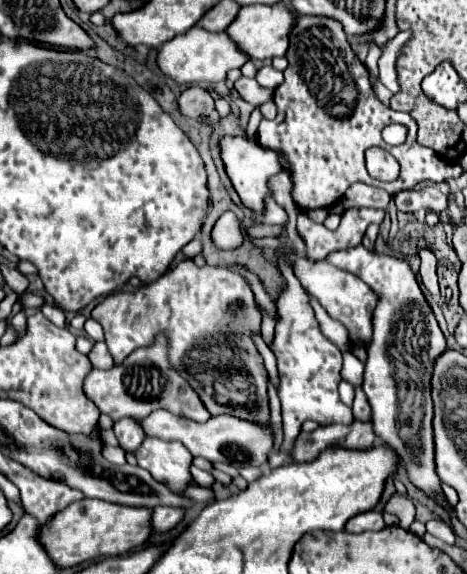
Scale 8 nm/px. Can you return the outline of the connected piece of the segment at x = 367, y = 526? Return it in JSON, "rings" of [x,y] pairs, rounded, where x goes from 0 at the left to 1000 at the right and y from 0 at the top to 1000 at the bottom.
{"rings":[[[784,890],[784,894],[771,894],[762,901],[754,901],[745,911],[741,911],[741,925],[749,929],[775,929],[775,925],[809,925],[809,922],[822,922],[822,904],[818,904],[818,894],[809,890]]]}

